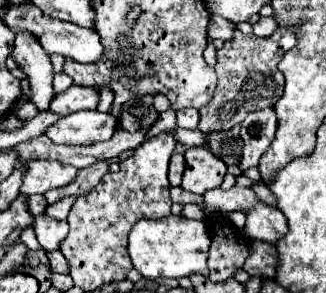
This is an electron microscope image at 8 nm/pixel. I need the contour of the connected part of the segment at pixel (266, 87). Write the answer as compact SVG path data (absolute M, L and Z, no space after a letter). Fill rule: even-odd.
M282 27L270 37L244 35L242 31L234 33L234 39L224 43L218 51L218 87L208 105L200 109L198 129L202 133L212 133L216 129L232 129L242 123L248 113L274 107L284 93L284 75L278 69L278 63L286 51L296 45L296 33L292 27Z

